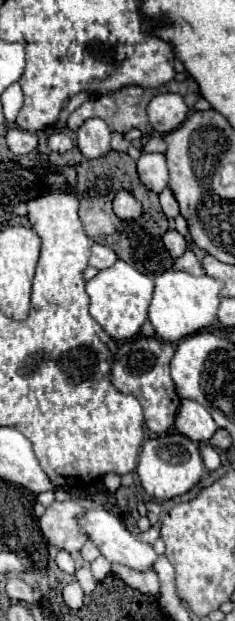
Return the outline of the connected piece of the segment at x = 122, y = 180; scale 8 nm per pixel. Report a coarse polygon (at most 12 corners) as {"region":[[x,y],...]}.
{"region":[[112,150],[52,166],[80,200],[88,238],[148,276],[172,268],[160,236],[112,210],[118,190],[140,184],[136,162]]}

